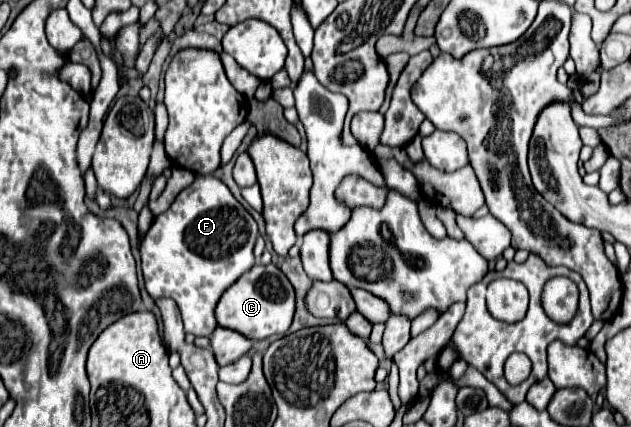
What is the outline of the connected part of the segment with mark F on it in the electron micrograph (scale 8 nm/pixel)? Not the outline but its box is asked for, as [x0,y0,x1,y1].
[140,176,258,336]

